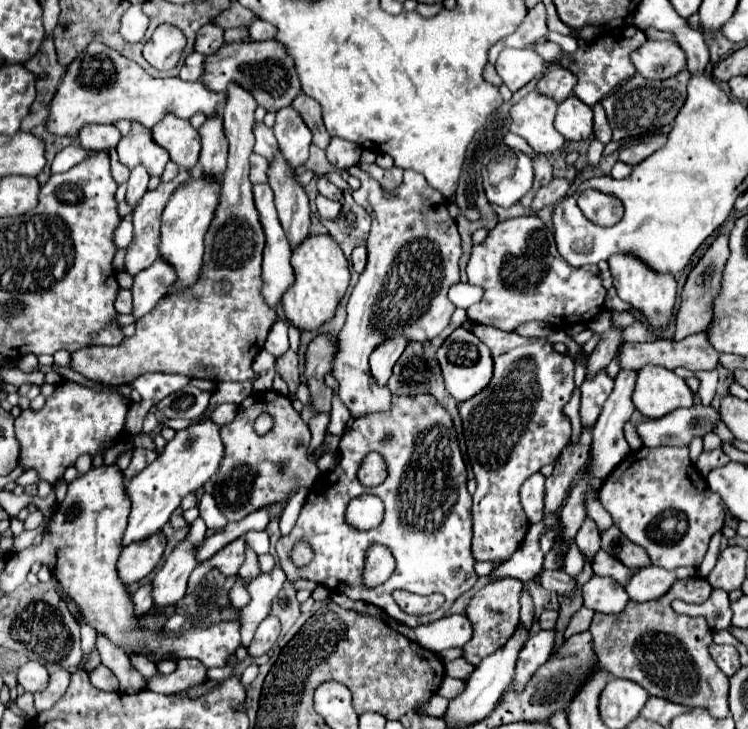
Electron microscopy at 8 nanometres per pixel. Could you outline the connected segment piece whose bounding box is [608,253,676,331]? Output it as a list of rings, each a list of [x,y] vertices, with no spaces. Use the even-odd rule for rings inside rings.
[[[612,255],[612,259],[608,259],[610,263],[610,271],[614,277],[614,287],[618,289],[618,297],[622,301],[628,301],[630,305],[634,305],[634,309],[642,311],[644,317],[648,319],[650,327],[660,331],[668,327],[668,321],[672,317],[672,309],[676,303],[676,279],[672,273],[656,273],[652,271],[642,259],[636,259],[634,255]]]

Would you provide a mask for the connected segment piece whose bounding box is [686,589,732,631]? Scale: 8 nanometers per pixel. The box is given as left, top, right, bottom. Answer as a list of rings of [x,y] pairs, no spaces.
[[[714,589],[710,599],[704,605],[688,605],[688,615],[692,617],[706,617],[708,625],[718,631],[718,629],[728,629],[732,621],[732,609],[730,609],[730,599],[728,593],[722,589]]]

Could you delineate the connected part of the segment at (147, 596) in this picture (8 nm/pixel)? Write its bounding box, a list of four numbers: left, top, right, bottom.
[132,583,152,617]

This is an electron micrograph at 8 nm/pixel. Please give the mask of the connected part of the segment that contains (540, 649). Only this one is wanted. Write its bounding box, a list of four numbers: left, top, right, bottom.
[506,631,554,691]

